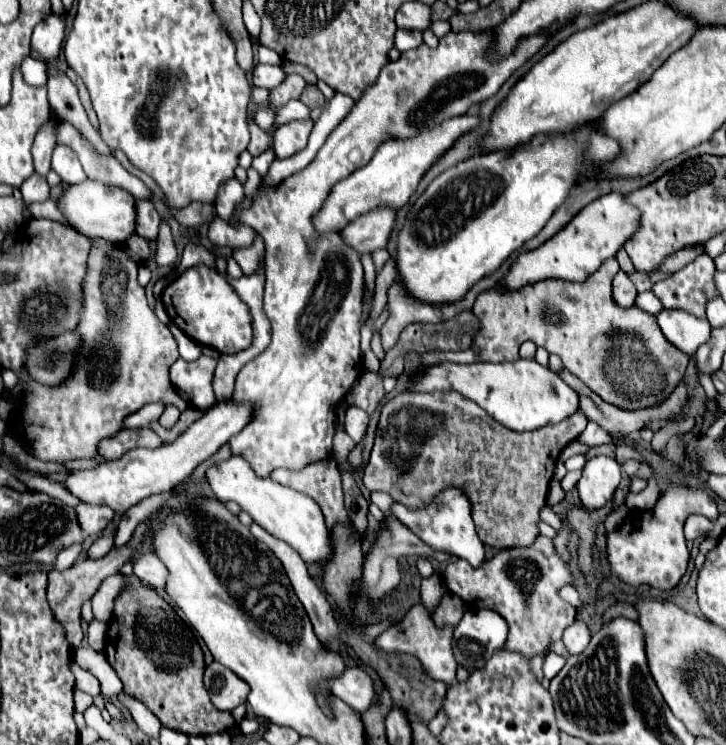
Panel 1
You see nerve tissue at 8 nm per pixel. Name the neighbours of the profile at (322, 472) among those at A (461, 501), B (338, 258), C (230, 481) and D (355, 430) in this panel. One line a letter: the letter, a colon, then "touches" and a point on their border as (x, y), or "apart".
A: apart
B: touches (299, 468)
C: touches (307, 495)
D: apart

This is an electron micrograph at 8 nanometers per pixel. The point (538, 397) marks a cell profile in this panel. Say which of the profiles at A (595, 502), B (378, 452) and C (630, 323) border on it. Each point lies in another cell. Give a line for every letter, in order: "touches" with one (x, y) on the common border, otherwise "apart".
A: apart
B: touches (489, 414)
C: touches (499, 362)

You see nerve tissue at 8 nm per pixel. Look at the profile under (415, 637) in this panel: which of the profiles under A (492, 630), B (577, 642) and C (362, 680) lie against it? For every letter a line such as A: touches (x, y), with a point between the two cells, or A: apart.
A: touches (452, 647)
B: apart
C: apart

